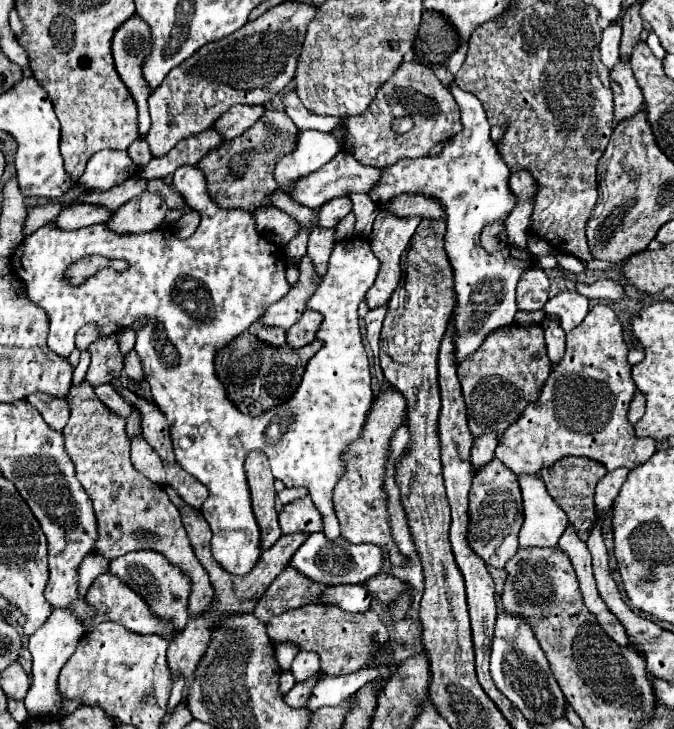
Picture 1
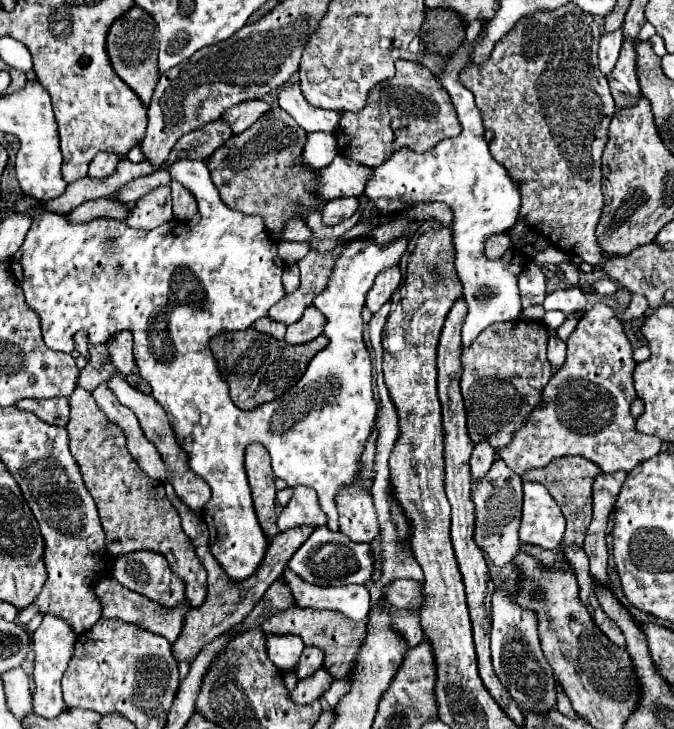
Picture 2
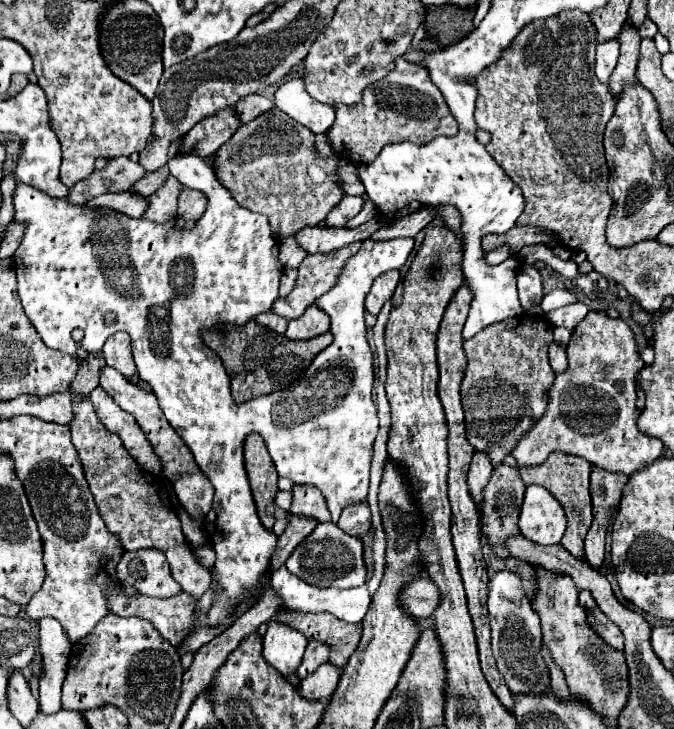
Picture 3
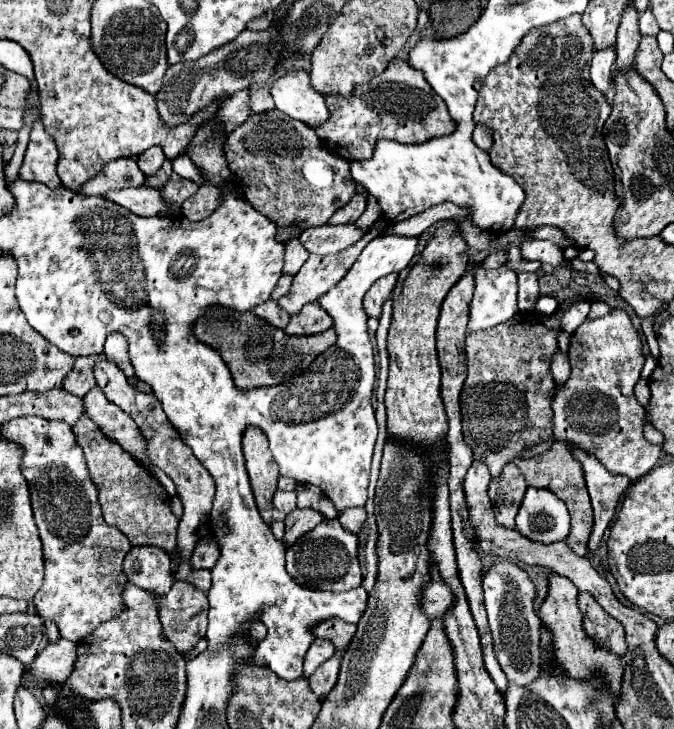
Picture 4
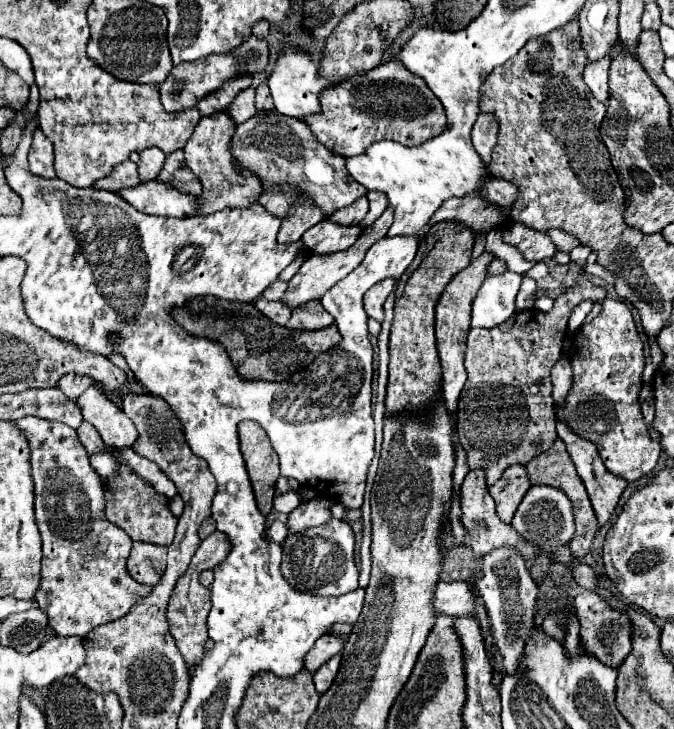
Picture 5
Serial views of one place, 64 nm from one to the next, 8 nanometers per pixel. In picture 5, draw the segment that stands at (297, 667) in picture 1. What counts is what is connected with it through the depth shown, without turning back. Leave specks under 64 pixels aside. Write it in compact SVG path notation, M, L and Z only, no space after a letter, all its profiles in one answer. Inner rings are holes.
M324 634L324 636L320 636L320 640L316 640L316 644L312 646L312 650L308 652L308 656L304 660L304 666L310 672L316 672L334 654L342 652L342 648L344 648L344 638L332 636L332 634Z

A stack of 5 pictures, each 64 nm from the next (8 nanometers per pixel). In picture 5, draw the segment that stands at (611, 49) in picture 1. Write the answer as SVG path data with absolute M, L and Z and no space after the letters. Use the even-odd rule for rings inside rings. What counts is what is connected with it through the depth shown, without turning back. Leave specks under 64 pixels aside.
M608 56L590 62L584 70L584 82L588 86L588 90L592 90L592 96L596 96L596 100L600 100L602 104L608 102Z

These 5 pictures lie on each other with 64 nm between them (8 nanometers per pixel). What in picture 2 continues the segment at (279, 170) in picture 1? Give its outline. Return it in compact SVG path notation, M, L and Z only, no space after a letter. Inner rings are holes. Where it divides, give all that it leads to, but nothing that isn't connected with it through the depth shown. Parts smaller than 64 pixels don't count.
M312 132L308 134L308 142L302 152L302 162L312 168L324 168L334 160L336 154L338 154L338 146L334 134Z

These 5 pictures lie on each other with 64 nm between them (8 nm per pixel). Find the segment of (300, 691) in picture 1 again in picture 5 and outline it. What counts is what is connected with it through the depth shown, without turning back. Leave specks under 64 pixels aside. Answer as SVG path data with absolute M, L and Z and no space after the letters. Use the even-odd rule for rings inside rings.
M340 654L332 656L332 658L314 674L314 686L316 686L316 690L318 690L320 694L324 694L324 692L330 688L332 680L334 680L334 676L336 676L336 672L338 672L338 668L340 668Z

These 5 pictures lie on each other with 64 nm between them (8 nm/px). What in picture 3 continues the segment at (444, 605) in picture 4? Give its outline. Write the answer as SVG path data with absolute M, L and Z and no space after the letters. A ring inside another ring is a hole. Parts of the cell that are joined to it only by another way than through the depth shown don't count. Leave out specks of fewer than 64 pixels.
M430 578L414 580L402 592L404 608L418 618L430 618L432 612L436 612L438 602L440 602L440 590L436 590Z

